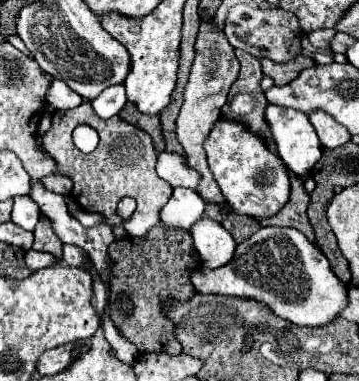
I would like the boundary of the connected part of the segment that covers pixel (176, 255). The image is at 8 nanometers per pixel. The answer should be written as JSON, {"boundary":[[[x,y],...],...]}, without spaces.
{"boundary":[[[159,221],[145,237],[125,237],[109,247],[113,277],[111,277],[111,319],[121,335],[139,347],[141,353],[167,351],[181,353],[181,343],[175,335],[175,323],[165,315],[163,301],[189,301],[197,291],[191,285],[191,275],[203,267],[203,261],[193,245],[193,237],[183,229],[165,229]]]}

